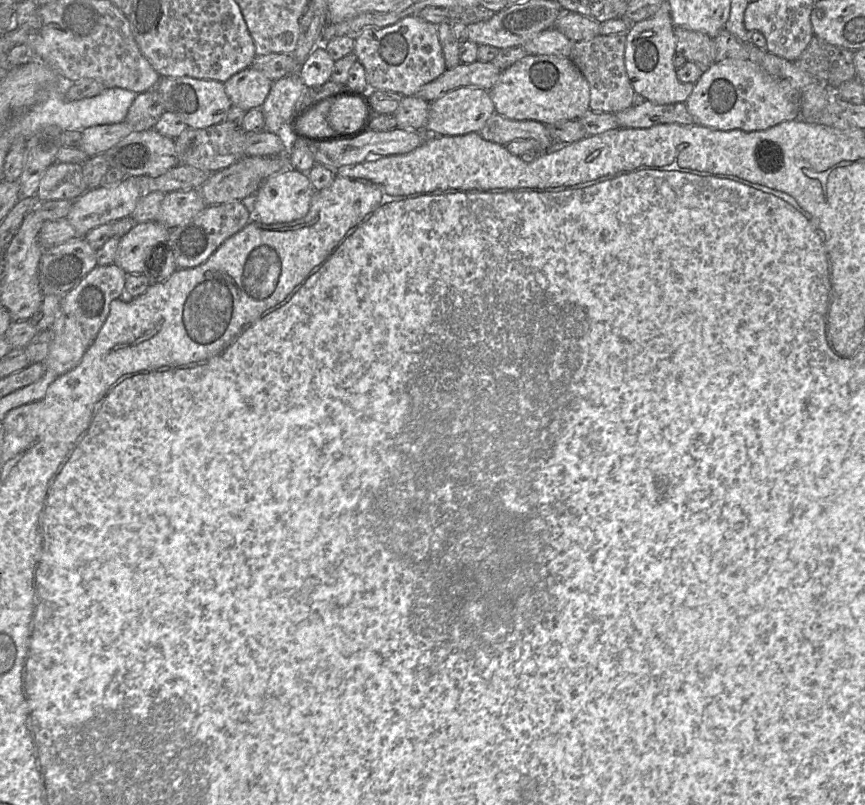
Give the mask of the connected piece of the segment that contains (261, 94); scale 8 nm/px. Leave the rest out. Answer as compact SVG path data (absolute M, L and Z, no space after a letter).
M248 67L234 74L223 84L232 105L247 112L253 108L261 108L273 81L262 72Z

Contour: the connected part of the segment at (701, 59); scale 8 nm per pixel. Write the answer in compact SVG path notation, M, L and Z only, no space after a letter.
M674 26L676 53L680 53L688 62L707 69L715 63L715 49L708 35Z

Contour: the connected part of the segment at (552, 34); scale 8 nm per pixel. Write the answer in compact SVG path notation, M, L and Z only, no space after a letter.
M556 28L538 33L522 45L528 55L556 55L569 57L574 42Z

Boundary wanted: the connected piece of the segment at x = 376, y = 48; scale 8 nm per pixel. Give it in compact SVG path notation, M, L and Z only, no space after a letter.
M418 15L406 16L390 26L363 29L355 36L353 53L364 66L370 90L389 90L402 96L415 95L421 86L433 81L446 70L437 25L423 20Z

